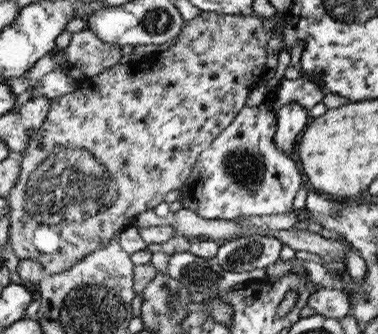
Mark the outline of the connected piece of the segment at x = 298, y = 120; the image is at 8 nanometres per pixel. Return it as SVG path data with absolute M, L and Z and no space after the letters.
M293 101L287 105L283 105L276 114L277 130L275 132L275 145L287 153L291 152L297 136L303 132L307 124L311 121L309 111L303 109L301 103Z

